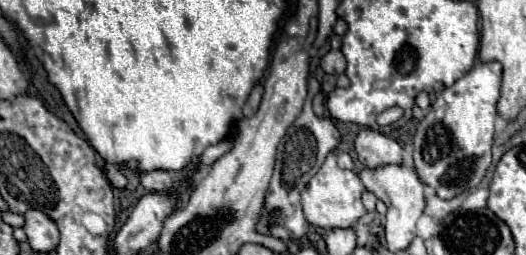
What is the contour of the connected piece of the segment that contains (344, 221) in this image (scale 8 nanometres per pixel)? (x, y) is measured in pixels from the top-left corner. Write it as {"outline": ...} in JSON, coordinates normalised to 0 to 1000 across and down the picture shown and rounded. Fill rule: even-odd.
{"outline":[[[625,600],[614,655],[587,702],[572,749],[572,804],[584,867],[603,890],[675,890],[679,859],[694,835],[686,757],[694,749],[686,702],[671,671],[656,671],[641,647],[637,600]]]}

